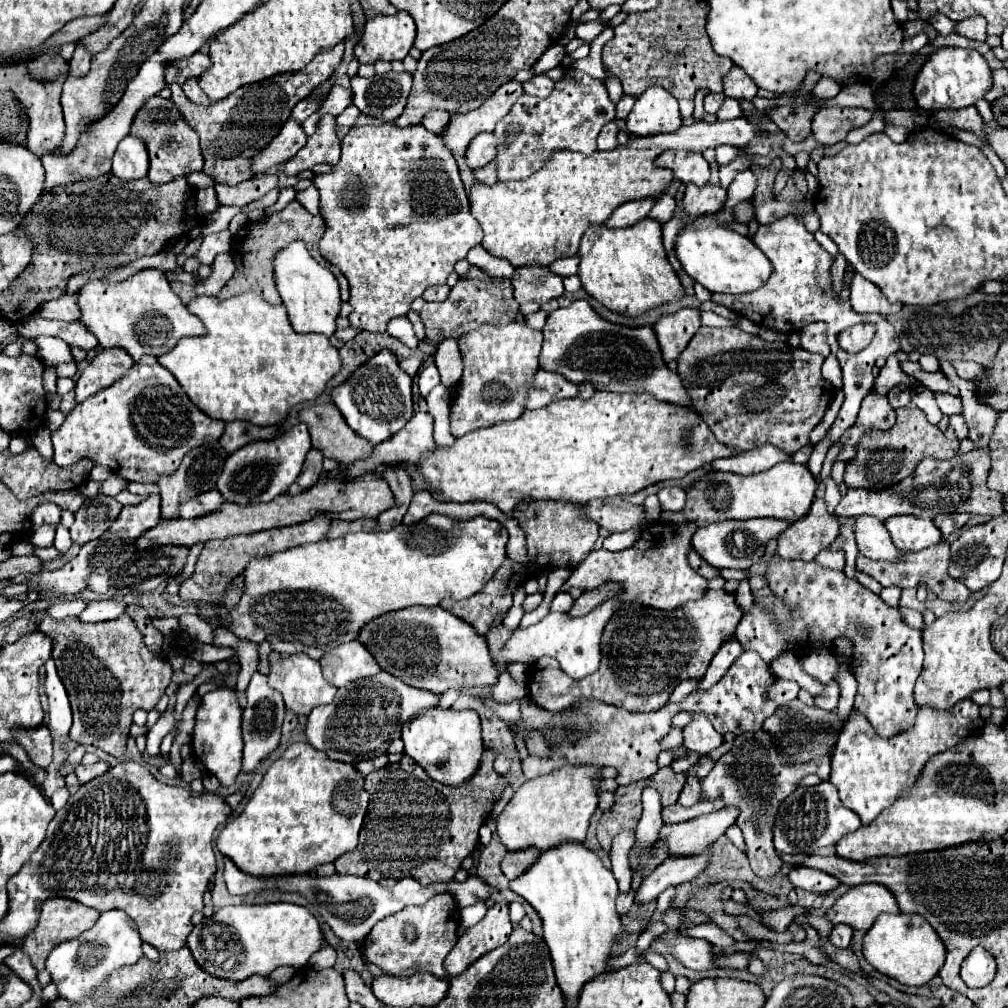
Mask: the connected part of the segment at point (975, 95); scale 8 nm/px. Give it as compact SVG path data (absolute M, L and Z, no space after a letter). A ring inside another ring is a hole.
M940 47L924 61L922 69L914 79L914 97L920 109L940 111L940 109L962 109L974 105L992 87L992 75L986 59L974 49L960 47Z

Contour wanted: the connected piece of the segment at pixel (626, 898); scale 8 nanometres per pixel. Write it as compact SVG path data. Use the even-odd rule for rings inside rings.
M630 891L628 894L619 894L616 899L616 910L618 914L623 915L628 912L634 904L634 895L633 891Z

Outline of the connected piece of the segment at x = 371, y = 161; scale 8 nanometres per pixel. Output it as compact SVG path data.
M384 123L384 125L378 125L378 127L362 125L362 127L350 129L348 135L342 139L342 157L340 157L340 161L334 165L332 173L316 175L314 185L320 191L320 215L326 221L326 233L324 233L322 241L320 241L320 253L322 253L322 257L326 261L336 265L350 283L350 301L348 303L352 305L352 313L348 315L348 319L350 319L350 325L356 327L356 329L384 333L390 319L406 315L408 309L410 309L412 299L420 297L426 287L446 283L448 275L454 271L454 265L460 259L466 259L466 253L474 245L478 245L482 241L482 227L470 215L468 197L466 197L466 191L464 191L464 185L462 185L462 179L460 179L454 157L448 153L448 149L444 149L444 143L434 133L426 131L422 125L412 125L408 129L396 129L394 123Z

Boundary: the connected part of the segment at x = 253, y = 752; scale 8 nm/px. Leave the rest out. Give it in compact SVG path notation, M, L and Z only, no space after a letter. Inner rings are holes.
M262 673L252 675L250 685L246 689L246 695L248 695L248 705L246 705L244 715L242 715L242 733L244 733L242 771L252 773L258 767L258 763L266 755L270 755L280 743L282 721L284 721L284 701L282 701L282 695L268 685L266 675L262 675Z

